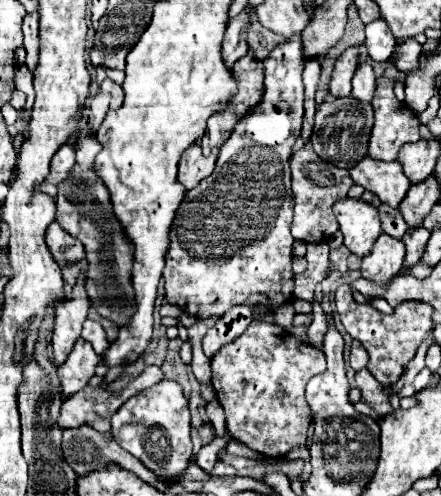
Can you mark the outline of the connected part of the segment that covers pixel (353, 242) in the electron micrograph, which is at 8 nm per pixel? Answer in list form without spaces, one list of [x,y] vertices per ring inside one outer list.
[[[344,198],[334,204],[334,212],[344,234],[344,246],[360,258],[372,254],[372,246],[382,234],[376,208],[362,200]]]

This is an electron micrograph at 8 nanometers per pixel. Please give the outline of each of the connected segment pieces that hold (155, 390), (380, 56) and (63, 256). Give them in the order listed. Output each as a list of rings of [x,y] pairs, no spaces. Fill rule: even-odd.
[[[162,380],[129,398],[112,416],[112,438],[138,458],[158,480],[178,480],[192,458],[190,410],[181,386],[174,381]],[[140,428],[166,428],[168,432],[136,432]]]
[[[380,18],[366,26],[366,42],[364,44],[366,44],[372,60],[388,62],[396,48],[396,38],[392,36],[392,32],[388,32],[388,26]]]
[[[52,222],[48,226],[46,240],[48,240],[48,248],[50,248],[54,260],[60,266],[70,266],[70,264],[84,258],[82,244],[76,238],[72,238],[68,232],[64,232],[58,222]]]

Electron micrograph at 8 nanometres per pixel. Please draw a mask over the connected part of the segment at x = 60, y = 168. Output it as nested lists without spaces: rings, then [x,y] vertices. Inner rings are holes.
[[[64,144],[52,158],[48,178],[44,180],[42,186],[36,186],[34,192],[44,192],[44,194],[54,198],[56,196],[56,186],[68,176],[72,166],[74,166],[74,144]]]

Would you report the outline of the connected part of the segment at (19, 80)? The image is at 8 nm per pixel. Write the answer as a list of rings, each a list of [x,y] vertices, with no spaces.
[[[25,64],[15,68],[14,84],[18,90],[26,93],[25,112],[30,112],[35,101],[33,75]]]

